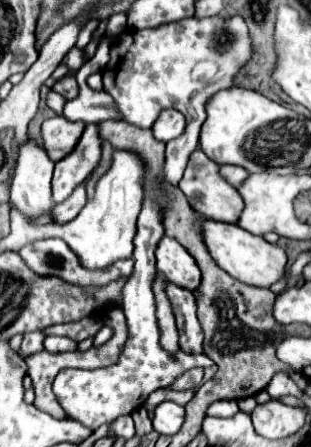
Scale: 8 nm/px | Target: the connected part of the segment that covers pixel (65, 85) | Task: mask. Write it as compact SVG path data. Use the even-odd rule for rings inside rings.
M66 76L66 78L58 80L58 82L52 86L52 90L58 92L58 94L62 94L62 96L66 96L68 100L72 100L72 98L78 94L78 82L76 82L74 76Z

